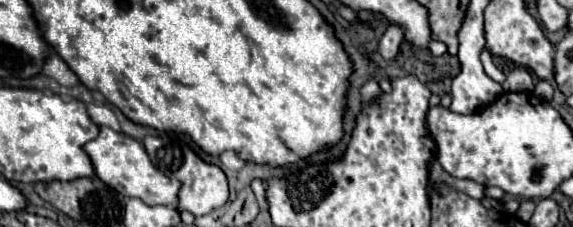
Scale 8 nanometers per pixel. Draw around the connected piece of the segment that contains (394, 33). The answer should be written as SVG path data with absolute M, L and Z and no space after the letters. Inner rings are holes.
M389 27L387 33L383 35L381 43L379 43L379 53L381 53L381 57L383 57L385 61L395 59L401 41L403 41L403 33L401 33L397 27Z

